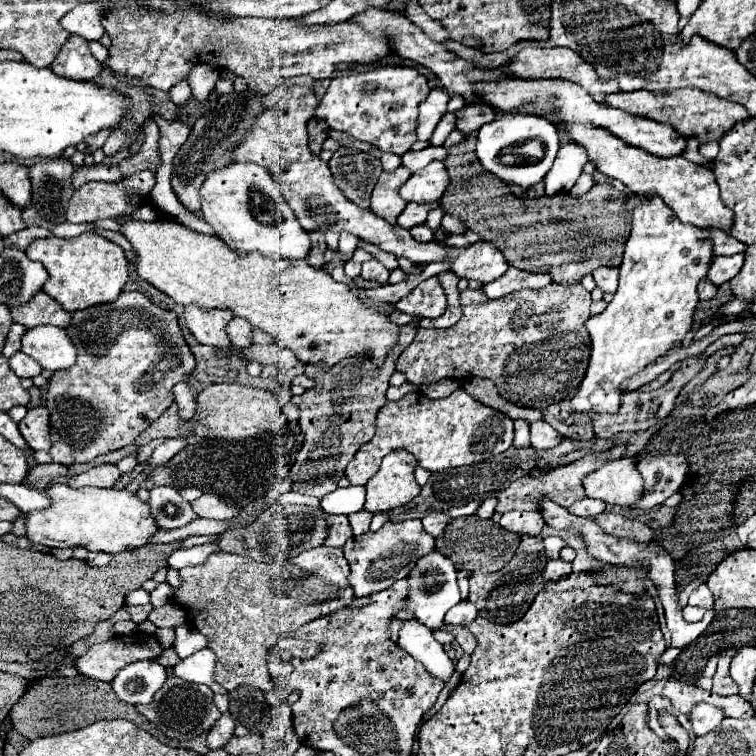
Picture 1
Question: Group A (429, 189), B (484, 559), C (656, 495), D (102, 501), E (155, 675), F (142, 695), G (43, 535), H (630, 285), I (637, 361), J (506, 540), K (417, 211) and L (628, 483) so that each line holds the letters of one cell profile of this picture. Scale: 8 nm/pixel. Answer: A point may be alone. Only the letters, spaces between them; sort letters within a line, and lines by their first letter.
A
B J
C
D G
E F
H I
K
L

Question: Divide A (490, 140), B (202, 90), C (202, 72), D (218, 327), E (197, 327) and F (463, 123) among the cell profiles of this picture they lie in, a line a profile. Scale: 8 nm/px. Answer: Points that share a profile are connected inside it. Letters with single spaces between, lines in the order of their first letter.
A
B C
D E
F

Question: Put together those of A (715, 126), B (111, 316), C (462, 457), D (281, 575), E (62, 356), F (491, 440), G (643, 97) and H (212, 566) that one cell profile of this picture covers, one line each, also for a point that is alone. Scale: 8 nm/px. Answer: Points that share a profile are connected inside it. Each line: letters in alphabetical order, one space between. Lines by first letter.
A G
B
C F
D H
E

